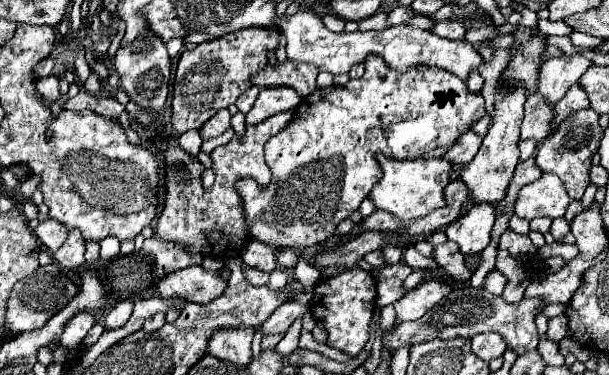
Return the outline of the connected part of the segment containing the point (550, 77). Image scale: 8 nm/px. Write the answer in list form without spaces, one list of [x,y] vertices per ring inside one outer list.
[[[581,54],[573,56],[559,56],[559,58],[549,58],[541,66],[539,74],[539,86],[537,92],[545,96],[551,104],[557,104],[565,96],[565,92],[579,82],[579,78],[585,74],[585,70],[593,62],[587,60]]]

